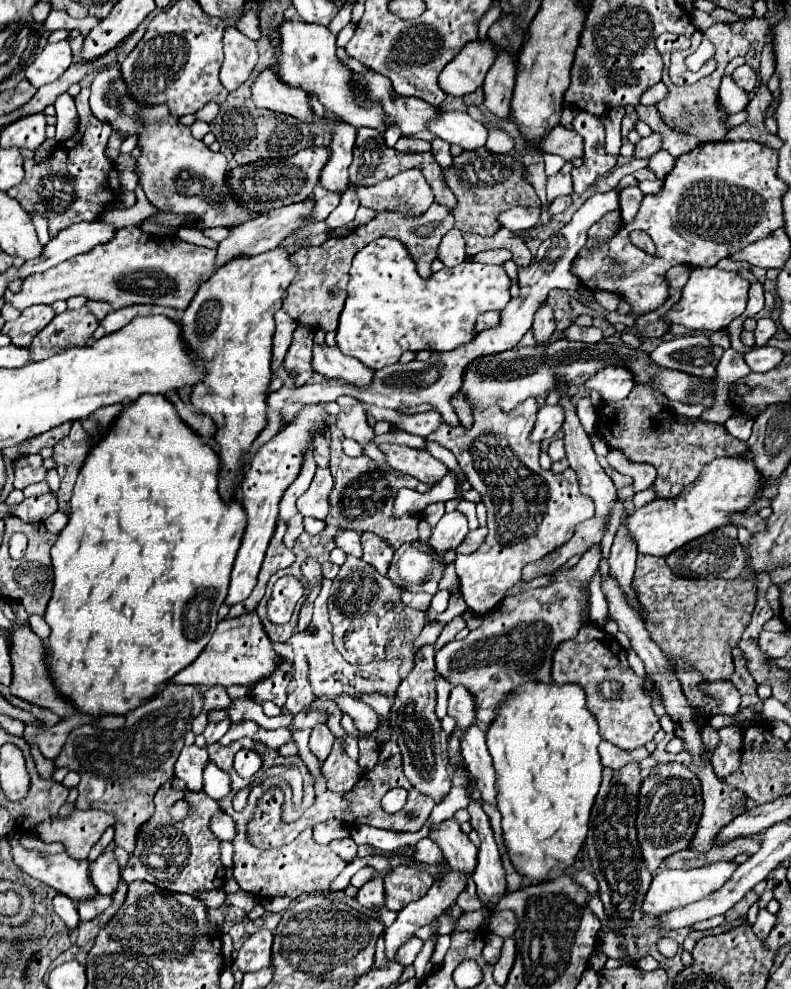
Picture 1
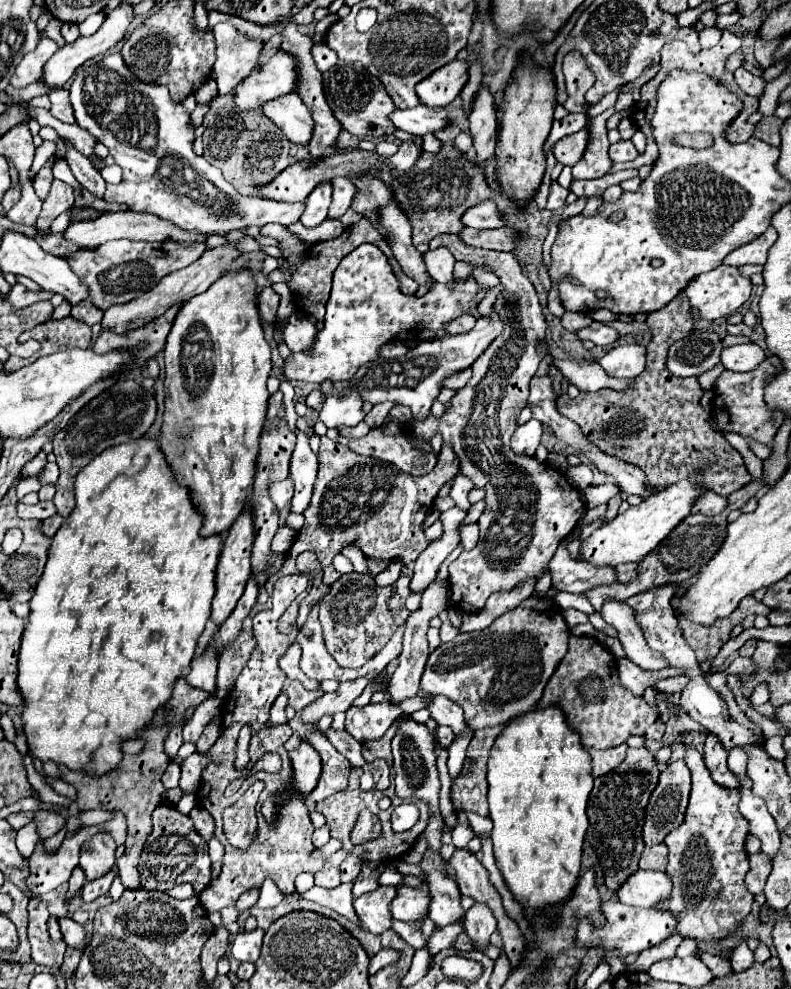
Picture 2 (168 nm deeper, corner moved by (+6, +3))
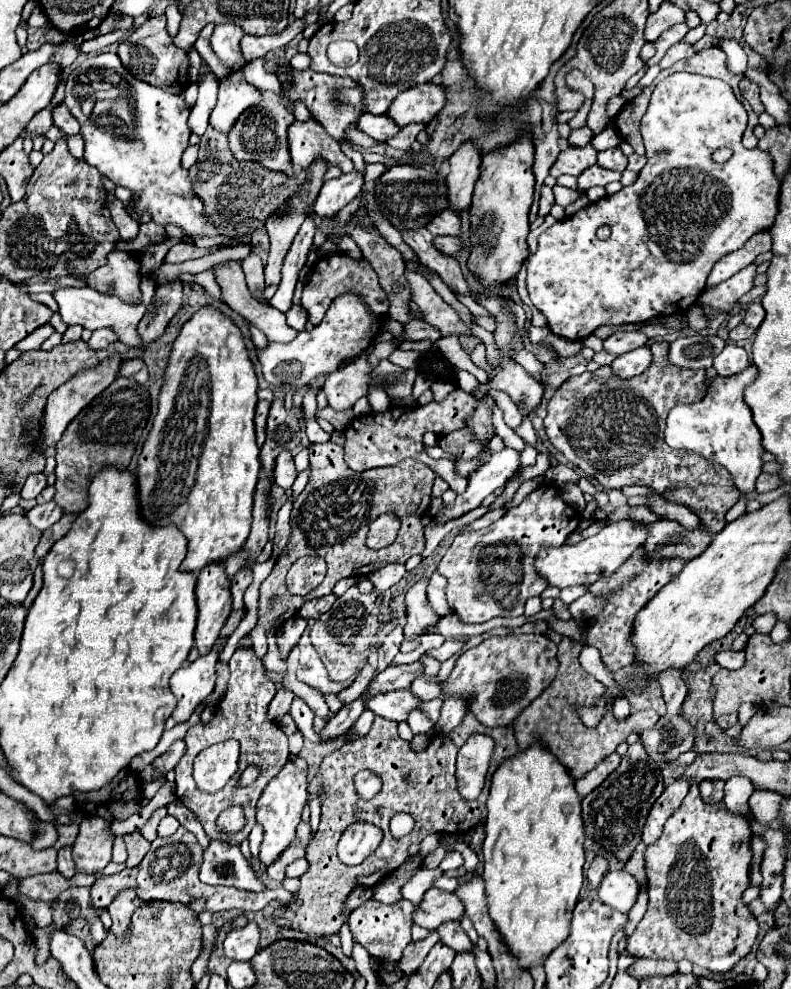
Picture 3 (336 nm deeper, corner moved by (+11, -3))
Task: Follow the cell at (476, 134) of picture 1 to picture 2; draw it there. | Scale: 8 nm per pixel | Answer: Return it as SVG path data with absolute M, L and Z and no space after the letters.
M417 105L413 109L405 109L405 111L393 111L389 115L391 123L395 129L407 131L411 135L425 135L425 133L433 133L433 129L441 129L441 125L445 125L445 121L449 121L447 111L445 109L429 109L425 105Z

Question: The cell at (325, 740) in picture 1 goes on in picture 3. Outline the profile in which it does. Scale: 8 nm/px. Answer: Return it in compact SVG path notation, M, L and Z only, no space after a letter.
M298 755L290 757L276 779L272 779L272 783L268 783L268 787L262 791L256 805L256 821L264 829L264 841L260 845L260 861L264 865L270 865L290 843L296 841L296 825L300 823L300 815L308 797L308 763Z

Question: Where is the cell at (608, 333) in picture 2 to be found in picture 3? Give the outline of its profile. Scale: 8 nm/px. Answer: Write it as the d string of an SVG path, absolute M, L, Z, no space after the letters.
M620 331L620 333L606 337L602 343L604 343L604 351L614 353L614 355L622 355L622 353L632 351L636 347L642 347L646 343L646 337L640 331L632 331L632 333Z

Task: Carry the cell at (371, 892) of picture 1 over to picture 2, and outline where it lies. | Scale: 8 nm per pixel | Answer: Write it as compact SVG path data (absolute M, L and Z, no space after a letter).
M381 887L381 889L365 893L353 901L357 917L367 931L381 935L383 931L391 929L393 917L391 917L389 905L395 899L395 895L397 895L397 889L389 891L389 887Z

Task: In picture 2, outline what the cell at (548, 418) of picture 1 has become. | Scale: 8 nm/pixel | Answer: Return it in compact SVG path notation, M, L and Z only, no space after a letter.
M535 419L521 425L511 437L511 451L515 455L533 455L541 441L541 433L543 433L543 425Z

